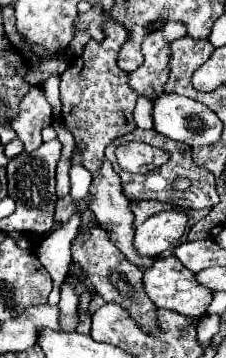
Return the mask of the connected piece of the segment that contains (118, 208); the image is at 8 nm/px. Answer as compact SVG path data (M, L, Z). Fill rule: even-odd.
M104 159L104 165L100 169L100 175L92 179L90 193L94 195L94 199L90 203L90 209L94 211L100 227L110 235L110 241L126 255L126 259L130 263L134 263L138 269L146 271L146 267L150 267L150 263L154 263L154 259L146 259L146 257L138 255L138 251L134 251L134 227L132 227L134 215L130 211L130 201L122 193L122 183L120 183L118 175L112 171L112 165L110 165L108 159Z

